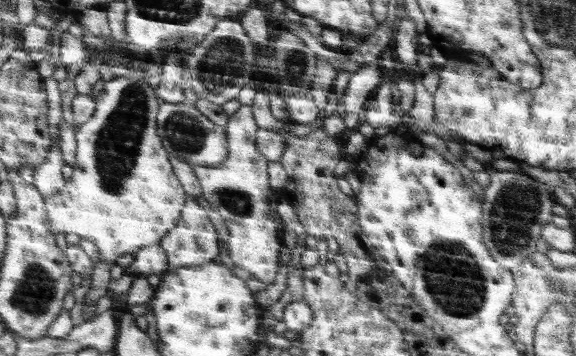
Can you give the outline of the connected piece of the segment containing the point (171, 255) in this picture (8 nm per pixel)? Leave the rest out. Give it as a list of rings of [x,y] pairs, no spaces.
[[[188,198],[185,208],[180,212],[180,220],[175,228],[161,240],[158,245],[165,250],[168,256],[168,270],[175,270],[181,266],[201,266],[211,262],[219,254],[219,238],[213,224],[207,218],[207,212],[199,206],[196,199]]]

